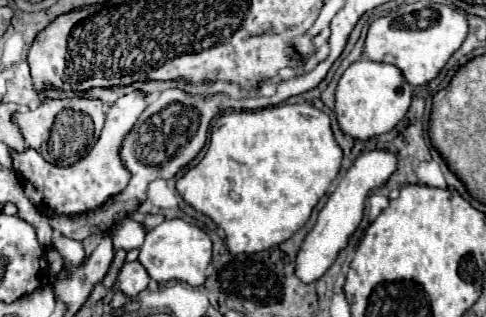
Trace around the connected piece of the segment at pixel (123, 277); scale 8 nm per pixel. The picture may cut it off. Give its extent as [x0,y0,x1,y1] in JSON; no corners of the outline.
[114,262,148,296]

